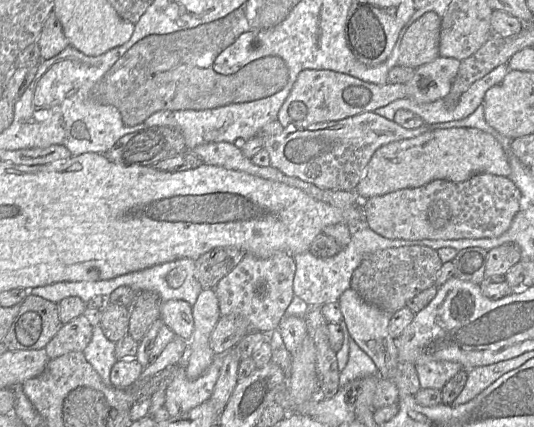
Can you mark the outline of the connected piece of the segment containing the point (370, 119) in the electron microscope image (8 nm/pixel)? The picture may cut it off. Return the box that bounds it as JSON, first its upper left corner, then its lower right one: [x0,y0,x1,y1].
[262,112,430,190]

